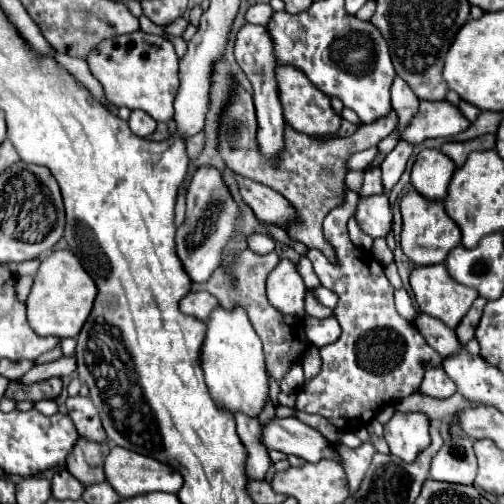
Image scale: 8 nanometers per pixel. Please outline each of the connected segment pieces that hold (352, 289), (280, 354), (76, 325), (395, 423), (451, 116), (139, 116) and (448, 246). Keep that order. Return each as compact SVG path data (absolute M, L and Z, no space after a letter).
M348 192L344 206L334 208L324 220L324 236L330 240L338 262L330 262L320 250L308 250L308 258L322 286L336 292L340 298L334 316L342 326L342 336L334 344L320 348L322 372L302 386L296 400L300 412L322 414L340 430L366 426L376 418L378 408L418 390L426 364L438 368L442 362L442 356L426 344L420 332L396 312L394 288L384 276L382 264L376 262L368 250L350 242L346 222L354 214L356 202L358 194Z
M244 250L238 256L234 268L226 268L226 270L218 268L214 272L214 276L210 276L208 282L192 284L192 290L206 290L206 292L214 294L220 300L220 306L226 310L232 310L234 306L240 306L246 310L256 334L262 338L268 374L276 382L280 382L288 374L292 364L302 360L304 352L312 346L304 334L304 318L280 312L266 298L266 278L278 262L280 262L280 258L276 256L276 252L270 252L268 256L258 256L252 250Z
M52 250L34 276L30 296L26 300L28 324L38 336L56 338L76 338L82 330L86 318L90 316L96 298L96 284L82 268L80 260L70 250Z
M396 412L384 424L390 454L410 462L430 444L430 418L424 412Z
M424 100L420 112L414 116L412 124L402 132L400 138L420 144L426 138L452 138L468 130L470 120L462 110L448 100Z
M134 110L130 114L130 120L128 120L128 126L134 134L146 138L150 136L154 130L156 130L156 120L152 120L146 112L140 112L140 110Z
M408 192L402 198L402 252L416 264L416 266L432 266L446 260L448 252L456 246L460 246L460 228L444 210L442 202L430 202L424 196L418 196L418 192Z

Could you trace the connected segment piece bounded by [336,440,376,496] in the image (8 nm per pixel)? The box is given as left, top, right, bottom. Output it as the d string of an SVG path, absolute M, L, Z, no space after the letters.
M368 440L358 448L348 448L348 446L338 444L336 450L338 450L338 454L342 458L342 464L344 464L344 470L348 474L349 494L352 496L358 490L358 486L360 486L364 474L366 474L366 468L370 466L370 460L372 460L376 448Z

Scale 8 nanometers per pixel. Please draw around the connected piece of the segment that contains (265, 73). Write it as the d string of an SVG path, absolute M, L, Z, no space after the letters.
M246 24L238 32L236 38L236 48L234 48L236 60L248 80L252 82L254 88L254 104L256 104L256 116L258 116L258 142L262 148L264 156L276 158L276 154L282 150L282 134L284 134L284 112L282 112L282 102L280 102L280 90L278 90L278 80L276 80L276 68L278 60L274 54L274 42L270 38L270 32L266 26L256 26L256 24Z

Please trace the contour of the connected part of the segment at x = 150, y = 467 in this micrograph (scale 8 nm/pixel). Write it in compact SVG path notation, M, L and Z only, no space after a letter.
M114 446L106 460L104 460L106 480L112 484L112 488L120 494L120 498L132 498L144 492L178 492L182 488L182 476L178 470L170 468L168 464L162 464L150 456L142 456L138 452Z

